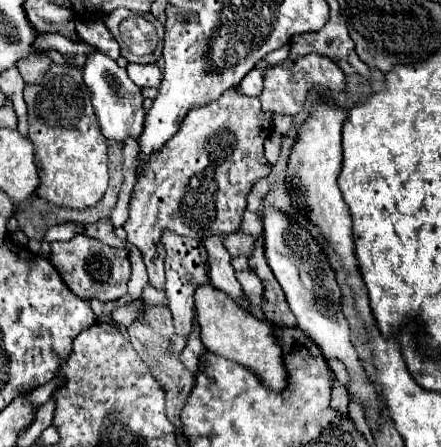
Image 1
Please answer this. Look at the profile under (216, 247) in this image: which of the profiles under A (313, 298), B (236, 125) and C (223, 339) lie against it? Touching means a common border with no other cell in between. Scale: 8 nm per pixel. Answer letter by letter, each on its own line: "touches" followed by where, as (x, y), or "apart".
A: apart
B: touches (211, 234)
C: touches (227, 294)

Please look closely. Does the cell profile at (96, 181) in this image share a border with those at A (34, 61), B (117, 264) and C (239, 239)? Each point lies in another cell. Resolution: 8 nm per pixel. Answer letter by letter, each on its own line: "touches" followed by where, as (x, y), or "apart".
A: touches (42, 77)
B: apart
C: apart

